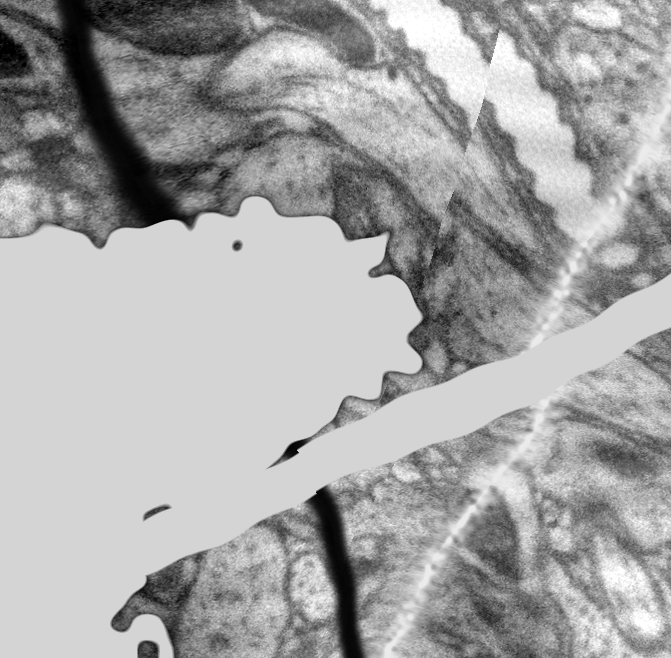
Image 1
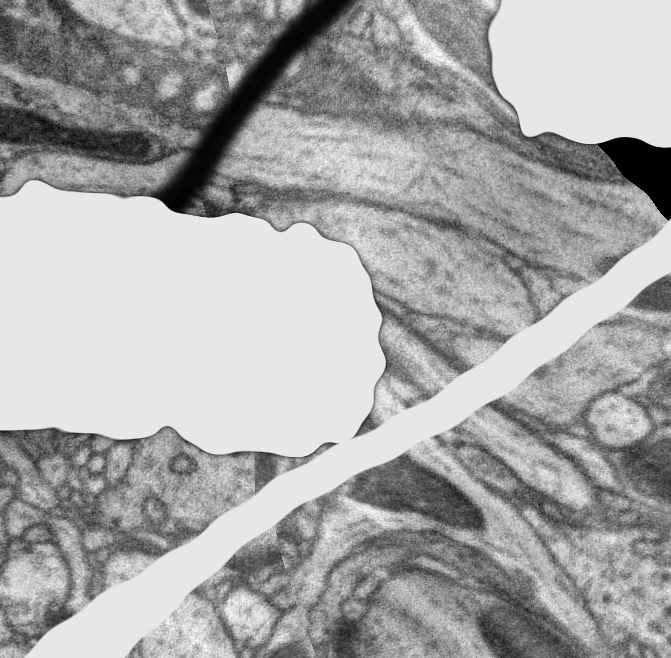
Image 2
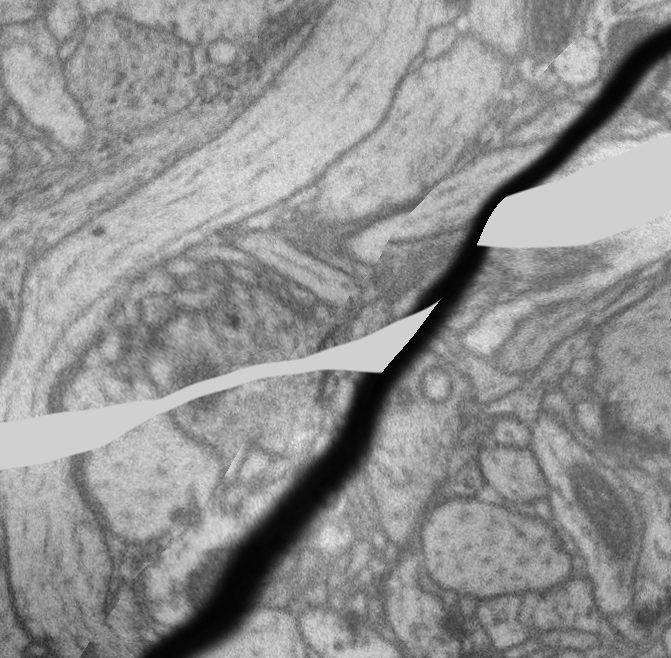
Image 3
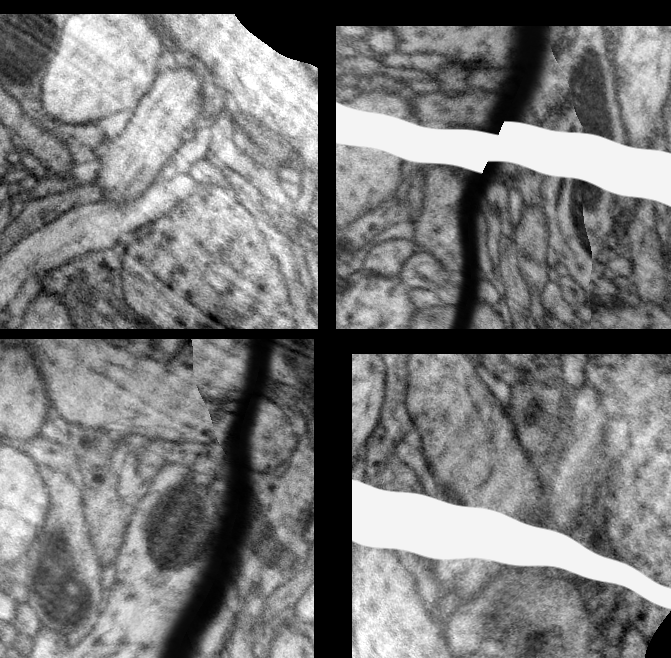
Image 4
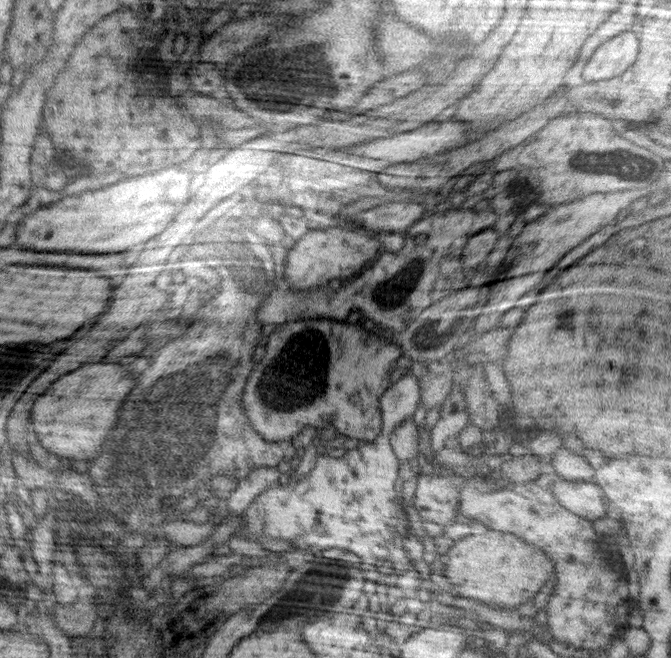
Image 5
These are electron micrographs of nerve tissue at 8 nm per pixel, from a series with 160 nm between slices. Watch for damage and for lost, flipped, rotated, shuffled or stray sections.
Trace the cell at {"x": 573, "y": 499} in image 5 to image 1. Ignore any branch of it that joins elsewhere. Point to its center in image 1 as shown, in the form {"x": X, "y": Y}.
{"x": 311, "y": 591}

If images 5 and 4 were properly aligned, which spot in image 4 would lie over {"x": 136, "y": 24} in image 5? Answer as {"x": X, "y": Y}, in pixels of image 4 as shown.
{"x": 286, "y": 317}

